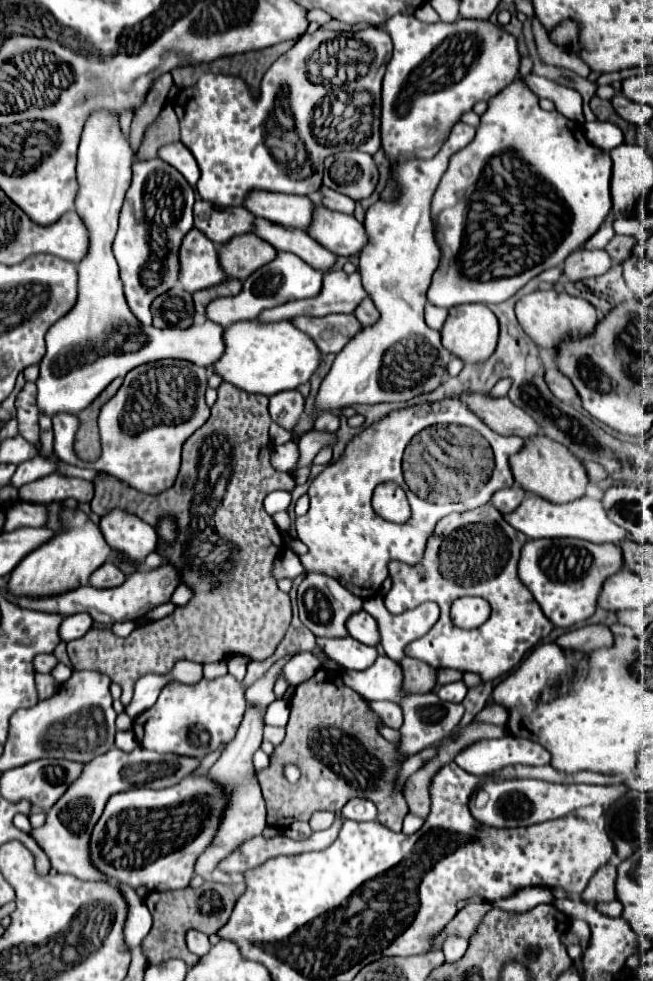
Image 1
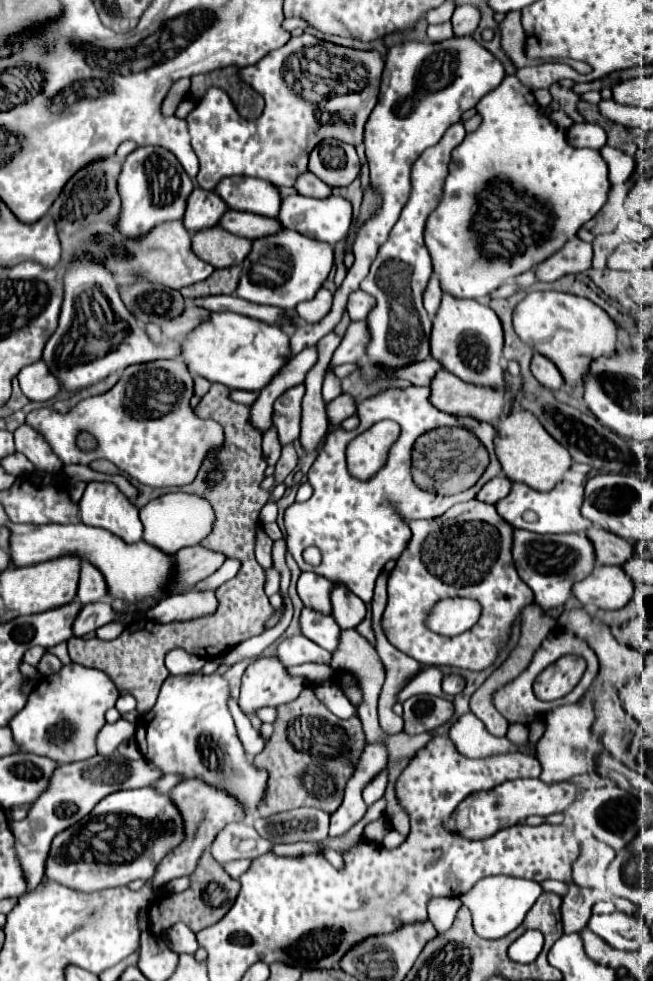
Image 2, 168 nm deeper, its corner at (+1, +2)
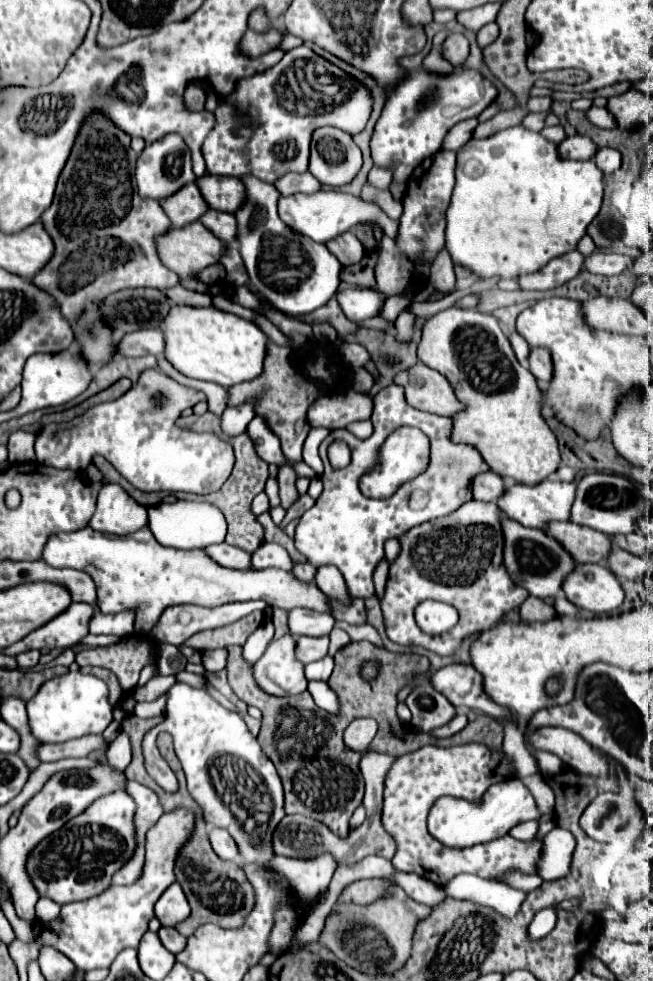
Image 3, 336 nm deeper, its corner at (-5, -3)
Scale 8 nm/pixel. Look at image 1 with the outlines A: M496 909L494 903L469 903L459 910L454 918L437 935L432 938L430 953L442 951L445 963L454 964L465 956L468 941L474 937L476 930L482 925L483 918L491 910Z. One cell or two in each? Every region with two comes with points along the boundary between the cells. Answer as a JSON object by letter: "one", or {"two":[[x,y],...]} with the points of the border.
{"A":{"two":[[467,941],[460,937],[450,936],[442,946],[442,950]]}}

